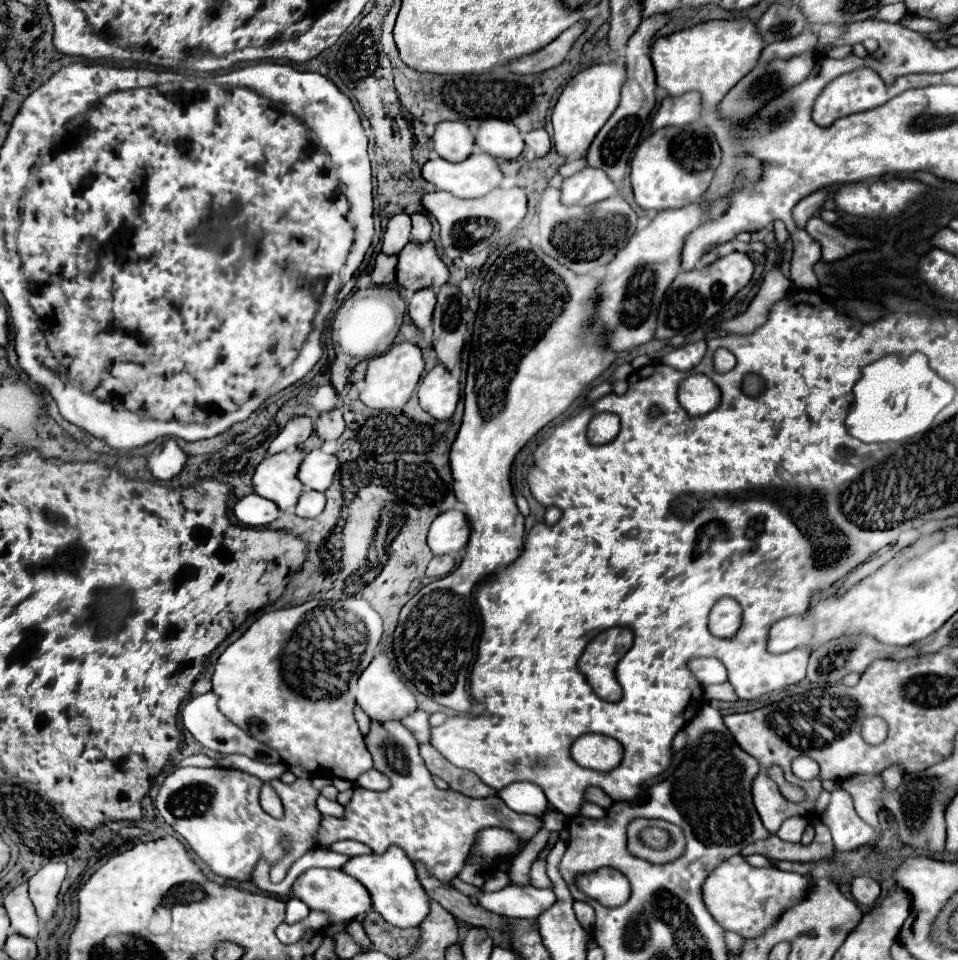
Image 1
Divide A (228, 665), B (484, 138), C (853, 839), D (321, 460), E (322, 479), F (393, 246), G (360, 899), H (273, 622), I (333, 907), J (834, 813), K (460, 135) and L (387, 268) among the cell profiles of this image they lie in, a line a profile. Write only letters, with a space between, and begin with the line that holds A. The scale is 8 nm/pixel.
A H
B
C J
D E
F
G I
K
L

